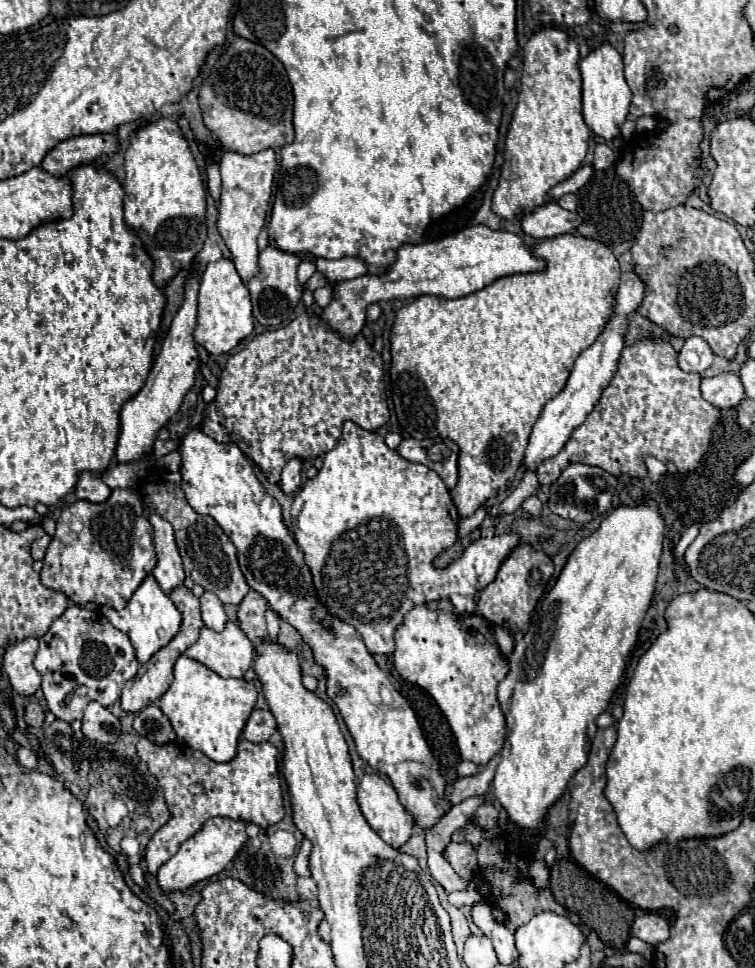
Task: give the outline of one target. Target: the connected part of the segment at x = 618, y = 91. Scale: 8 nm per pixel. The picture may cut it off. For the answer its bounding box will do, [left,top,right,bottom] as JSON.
[580,45,630,141]

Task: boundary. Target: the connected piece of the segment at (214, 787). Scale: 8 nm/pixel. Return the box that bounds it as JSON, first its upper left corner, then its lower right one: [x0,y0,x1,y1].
[136,739,284,875]

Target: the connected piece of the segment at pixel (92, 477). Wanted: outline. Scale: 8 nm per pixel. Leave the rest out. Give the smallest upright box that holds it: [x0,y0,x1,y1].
[76,471,110,503]

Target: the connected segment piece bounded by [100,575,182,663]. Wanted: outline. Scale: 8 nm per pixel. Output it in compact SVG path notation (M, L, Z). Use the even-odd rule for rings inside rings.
M148 575L140 583L140 587L134 591L132 599L122 611L116 611L106 605L100 607L100 611L104 617L108 617L108 621L116 629L124 631L130 637L140 663L146 663L154 653L158 653L166 643L170 643L170 639L174 639L174 635L180 631L180 625L182 625L182 613L178 611L178 607L174 607L172 599L158 587L158 581L154 579L154 575Z

